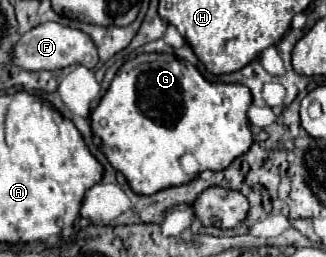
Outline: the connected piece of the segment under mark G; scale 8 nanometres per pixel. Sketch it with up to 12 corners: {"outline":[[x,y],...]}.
{"outline":[[139,54],[91,112],[137,194],[253,142],[247,86]]}

